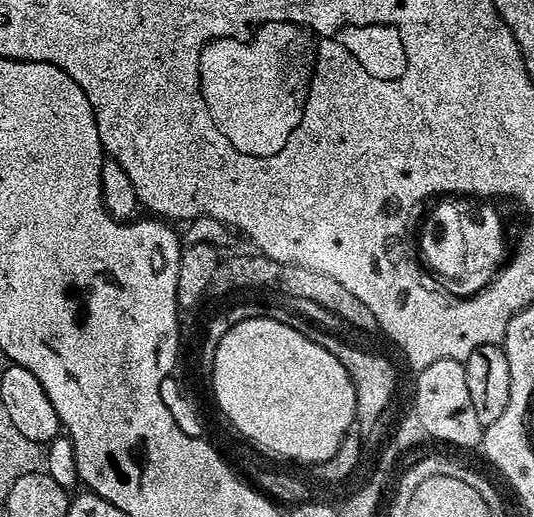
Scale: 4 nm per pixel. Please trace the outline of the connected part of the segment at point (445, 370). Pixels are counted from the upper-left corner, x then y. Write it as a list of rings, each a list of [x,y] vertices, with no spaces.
[[[440,360],[439,362],[431,362],[431,366],[420,369],[416,373],[417,376],[417,406],[415,412],[423,422],[427,437],[442,440],[445,444],[458,444],[461,448],[473,448],[482,443],[483,440],[483,425],[479,422],[479,414],[475,414],[475,405],[471,403],[471,390],[467,390],[467,374],[465,373],[465,365],[459,360]]]

